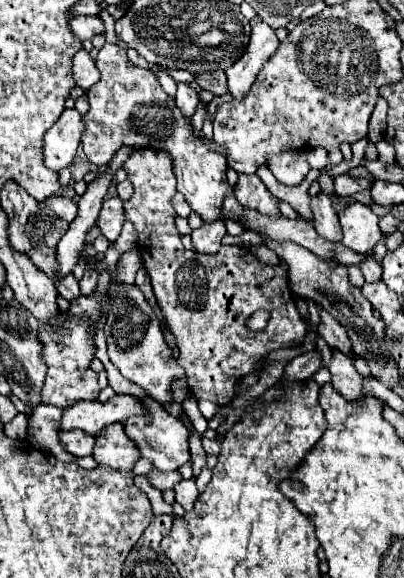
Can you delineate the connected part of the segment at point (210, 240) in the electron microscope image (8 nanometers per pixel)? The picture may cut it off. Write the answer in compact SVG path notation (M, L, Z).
M224 219L212 221L210 225L202 225L200 229L192 231L192 245L194 251L198 253L216 253L220 249L220 239L226 233L226 225Z

